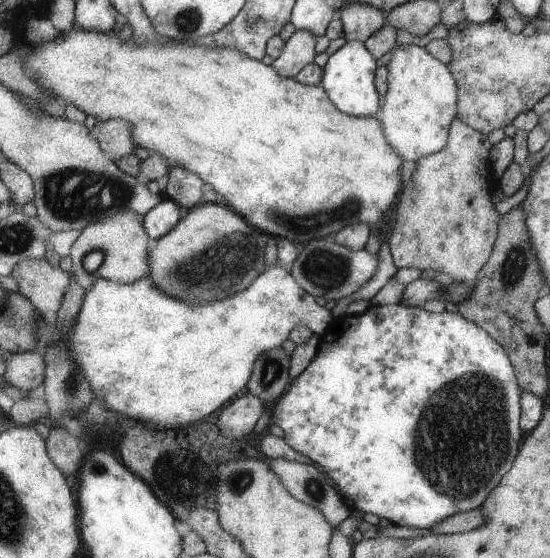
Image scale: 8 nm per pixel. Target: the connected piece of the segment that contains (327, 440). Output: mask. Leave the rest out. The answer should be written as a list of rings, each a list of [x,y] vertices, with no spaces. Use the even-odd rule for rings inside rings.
[[[404,304],[370,305],[364,314],[334,318],[328,332],[321,336],[320,347],[310,365],[297,378],[292,379],[287,391],[273,405],[272,421],[284,431],[283,439],[292,450],[299,452],[301,459],[326,469],[351,509],[364,515],[374,514],[396,526],[415,527],[422,532],[429,532],[434,525],[456,513],[481,508],[489,494],[513,468],[522,439],[522,431],[518,427],[521,387],[518,387],[516,377],[516,369],[505,347],[490,337],[476,322],[470,322],[459,313],[433,313]]]

